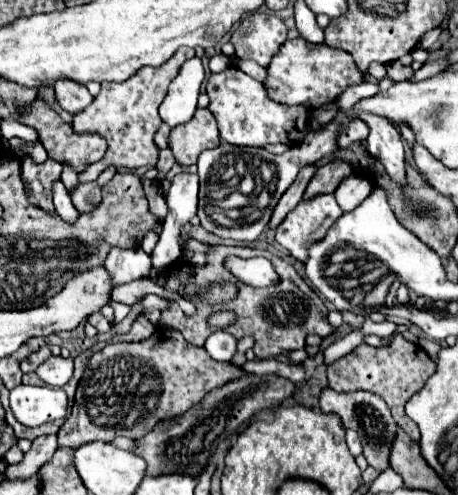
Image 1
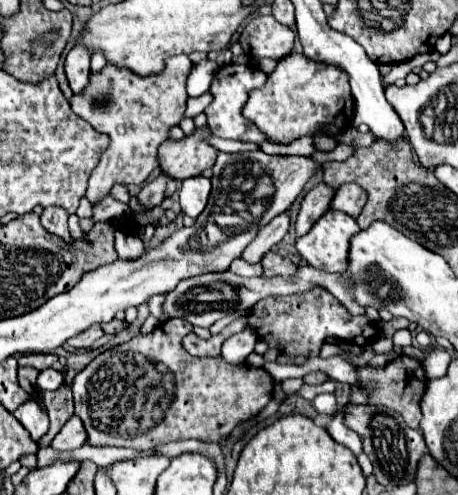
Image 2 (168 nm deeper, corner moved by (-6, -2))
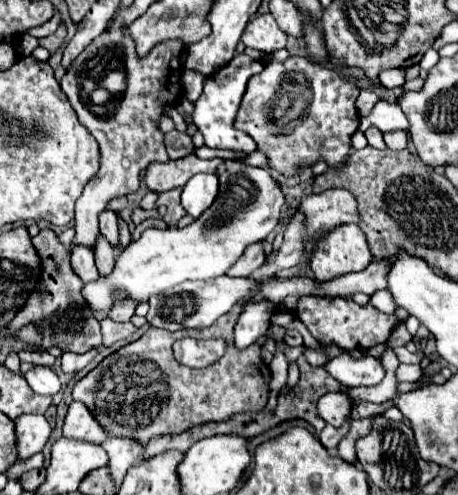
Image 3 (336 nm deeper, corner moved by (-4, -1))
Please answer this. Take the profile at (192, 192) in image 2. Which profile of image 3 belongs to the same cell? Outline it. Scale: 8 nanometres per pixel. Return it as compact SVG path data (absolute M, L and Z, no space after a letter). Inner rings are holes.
M194 175L182 189L182 207L196 219L212 205L216 193L218 193L216 175Z

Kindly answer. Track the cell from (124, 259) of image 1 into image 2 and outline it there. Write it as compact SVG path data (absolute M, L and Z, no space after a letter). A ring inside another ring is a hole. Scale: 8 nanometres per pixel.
M120 228L114 230L114 236L116 236L116 252L120 258L128 260L144 254L144 242L138 236L130 236Z

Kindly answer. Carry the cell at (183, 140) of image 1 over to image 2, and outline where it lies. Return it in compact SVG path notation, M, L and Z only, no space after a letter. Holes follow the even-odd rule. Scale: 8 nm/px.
M200 128L184 140L164 142L158 150L160 170L174 180L186 180L212 168L218 152L206 142L206 134L210 134L210 130Z

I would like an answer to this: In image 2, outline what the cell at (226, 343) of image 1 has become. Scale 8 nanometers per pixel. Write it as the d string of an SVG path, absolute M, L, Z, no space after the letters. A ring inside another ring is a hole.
M244 328L242 332L234 334L224 342L222 346L222 358L230 364L240 364L246 362L248 354L254 352L254 344L258 342L258 334L252 328Z

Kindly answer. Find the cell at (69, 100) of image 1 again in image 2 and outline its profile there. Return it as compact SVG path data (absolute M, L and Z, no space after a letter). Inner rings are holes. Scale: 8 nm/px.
M76 42L66 56L64 68L66 68L66 76L68 76L72 92L76 94L84 90L90 76L90 48L84 46L82 42Z

